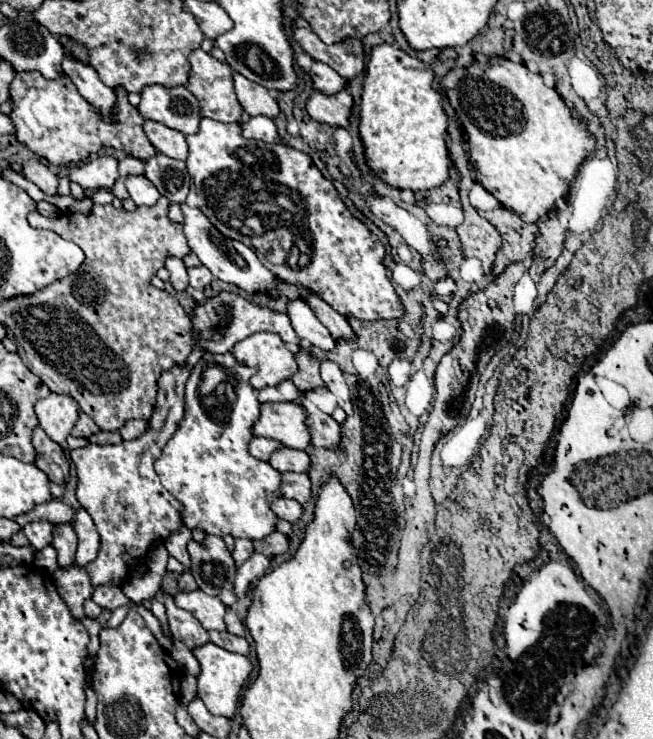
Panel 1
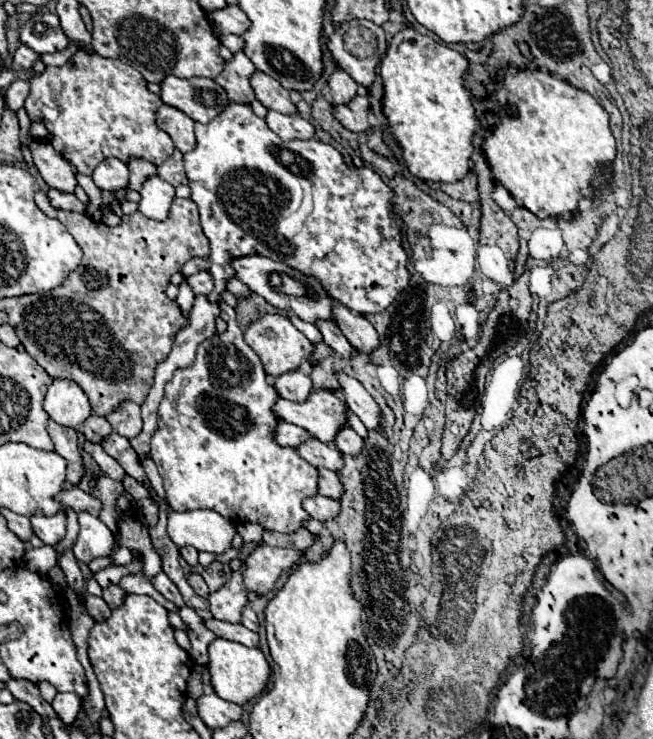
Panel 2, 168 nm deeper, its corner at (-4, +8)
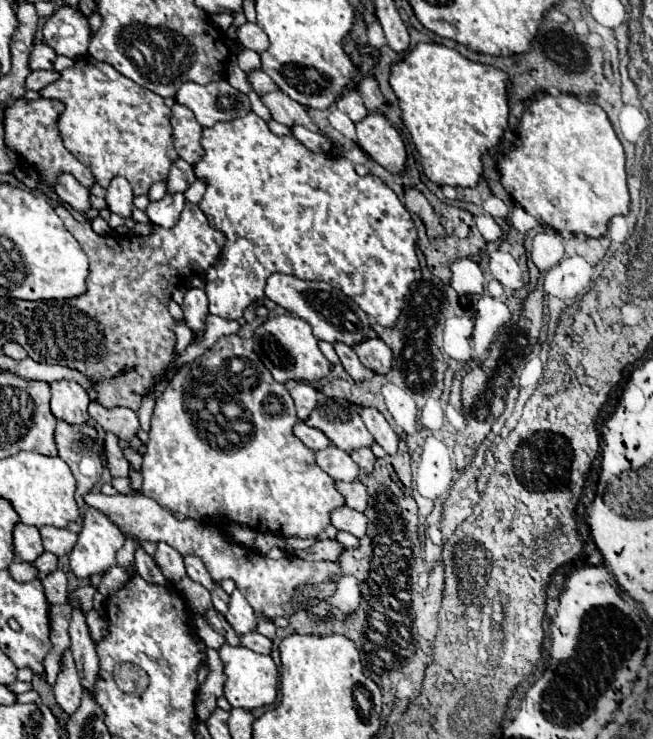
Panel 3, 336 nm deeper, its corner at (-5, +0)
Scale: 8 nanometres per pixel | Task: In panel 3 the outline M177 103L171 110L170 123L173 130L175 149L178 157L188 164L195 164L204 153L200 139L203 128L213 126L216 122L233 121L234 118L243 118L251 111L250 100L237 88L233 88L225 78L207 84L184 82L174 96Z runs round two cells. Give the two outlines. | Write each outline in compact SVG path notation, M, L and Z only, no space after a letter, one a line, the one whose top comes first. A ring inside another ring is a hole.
M225 78L207 84L184 82L174 96L177 103L187 106L203 128L216 122L243 118L251 111L250 100Z
M176 103L170 110L170 123L178 157L188 164L195 164L204 153L200 143L203 127L187 106Z

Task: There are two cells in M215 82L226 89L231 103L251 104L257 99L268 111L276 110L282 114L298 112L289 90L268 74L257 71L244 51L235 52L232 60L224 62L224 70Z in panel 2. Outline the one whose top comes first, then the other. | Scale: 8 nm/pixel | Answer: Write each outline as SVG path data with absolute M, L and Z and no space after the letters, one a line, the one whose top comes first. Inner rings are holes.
M244 51L235 52L232 60L224 62L224 70L216 77L215 82L226 89L231 103L251 104L255 100L251 76L256 71L256 66Z
M256 71L251 76L252 89L255 99L259 100L268 111L276 110L282 114L296 114L298 112L291 93L278 80L274 80L264 72Z

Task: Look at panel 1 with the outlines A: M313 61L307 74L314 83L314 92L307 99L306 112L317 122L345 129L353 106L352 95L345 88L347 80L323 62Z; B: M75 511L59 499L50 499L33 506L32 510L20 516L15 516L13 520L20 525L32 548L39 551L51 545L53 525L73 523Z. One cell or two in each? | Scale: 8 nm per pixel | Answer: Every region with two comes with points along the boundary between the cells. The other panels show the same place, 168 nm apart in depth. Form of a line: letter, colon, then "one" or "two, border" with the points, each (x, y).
A: two, border (344, 88), (330, 94), (314, 89)
B: two, border (53, 524), (47, 520), (35, 520), (28, 521), (21, 527)

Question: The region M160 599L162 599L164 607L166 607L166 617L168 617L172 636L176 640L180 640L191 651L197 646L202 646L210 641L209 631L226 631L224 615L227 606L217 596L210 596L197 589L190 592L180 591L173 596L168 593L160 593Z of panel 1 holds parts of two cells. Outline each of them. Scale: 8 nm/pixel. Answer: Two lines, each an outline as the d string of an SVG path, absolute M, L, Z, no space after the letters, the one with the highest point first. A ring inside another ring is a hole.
M197 589L190 592L178 592L173 595L173 602L180 609L192 613L206 631L226 631L224 615L227 610L217 596L205 594Z
M160 593L160 599L166 607L166 617L168 617L170 631L172 631L172 636L176 640L180 640L191 651L210 641L209 631L204 629L192 613L176 606L172 595Z

